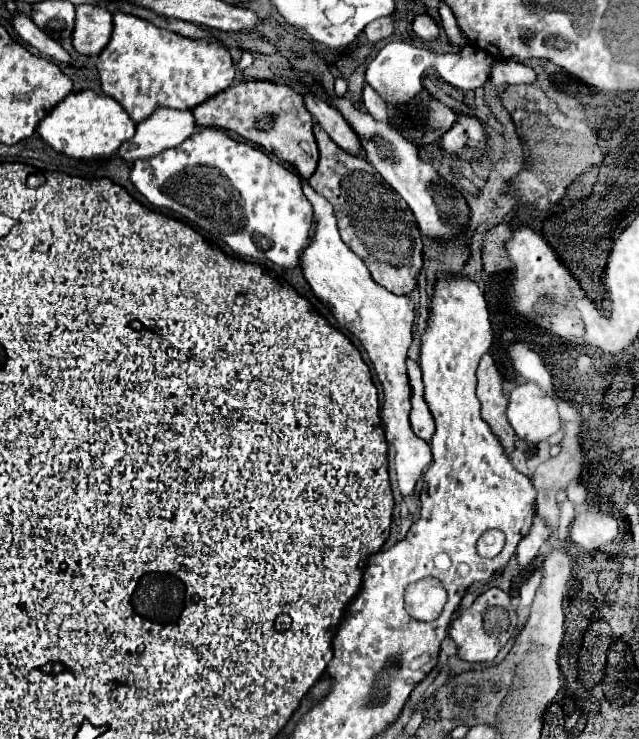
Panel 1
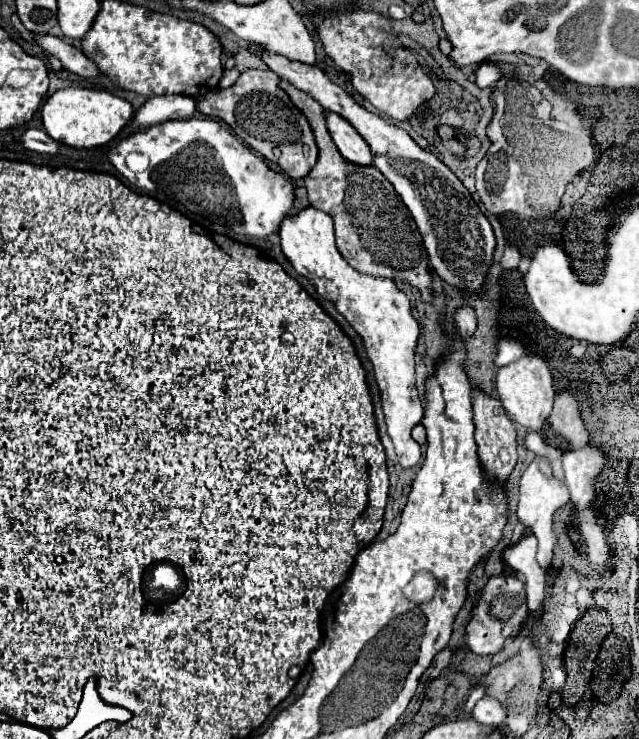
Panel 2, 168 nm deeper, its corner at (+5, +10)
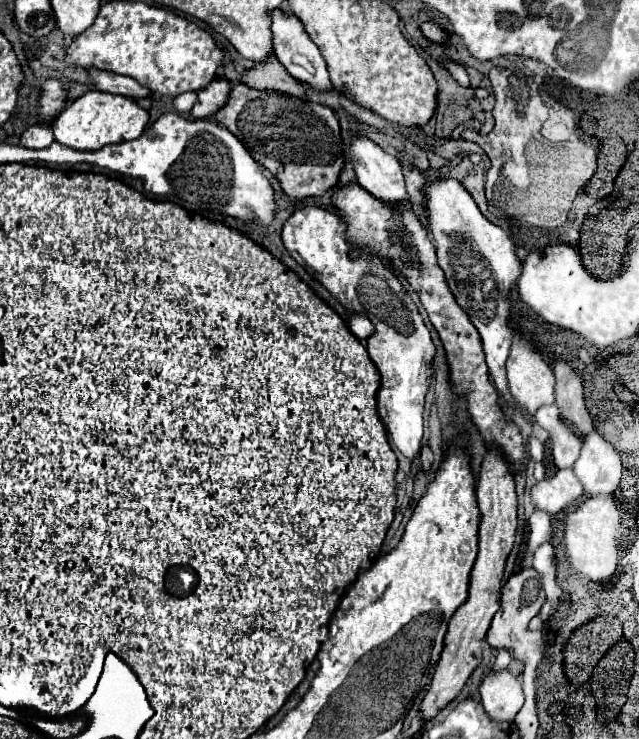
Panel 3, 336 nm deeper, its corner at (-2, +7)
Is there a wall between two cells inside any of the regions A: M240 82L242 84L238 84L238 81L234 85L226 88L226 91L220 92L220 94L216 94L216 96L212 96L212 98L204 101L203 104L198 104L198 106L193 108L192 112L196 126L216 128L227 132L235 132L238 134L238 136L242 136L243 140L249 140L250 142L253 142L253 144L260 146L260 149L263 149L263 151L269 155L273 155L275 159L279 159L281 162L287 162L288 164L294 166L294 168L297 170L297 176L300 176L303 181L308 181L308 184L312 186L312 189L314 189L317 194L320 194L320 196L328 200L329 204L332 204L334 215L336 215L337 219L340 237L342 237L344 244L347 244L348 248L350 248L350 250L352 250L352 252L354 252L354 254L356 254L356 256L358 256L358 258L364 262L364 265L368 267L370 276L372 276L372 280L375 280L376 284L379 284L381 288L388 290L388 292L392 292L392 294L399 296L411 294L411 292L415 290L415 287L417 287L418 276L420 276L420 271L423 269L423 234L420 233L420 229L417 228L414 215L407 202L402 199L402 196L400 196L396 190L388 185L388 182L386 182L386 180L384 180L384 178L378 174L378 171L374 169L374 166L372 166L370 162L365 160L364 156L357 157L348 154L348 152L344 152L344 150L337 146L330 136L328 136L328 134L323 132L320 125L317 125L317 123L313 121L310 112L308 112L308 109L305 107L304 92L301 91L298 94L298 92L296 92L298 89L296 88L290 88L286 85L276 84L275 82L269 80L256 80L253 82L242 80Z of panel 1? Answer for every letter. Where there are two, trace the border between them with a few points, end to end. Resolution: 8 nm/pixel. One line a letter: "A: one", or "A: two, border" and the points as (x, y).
A: two, border (314, 122), (312, 124), (312, 132), (317, 145), (318, 158), (315, 170), (306, 180)

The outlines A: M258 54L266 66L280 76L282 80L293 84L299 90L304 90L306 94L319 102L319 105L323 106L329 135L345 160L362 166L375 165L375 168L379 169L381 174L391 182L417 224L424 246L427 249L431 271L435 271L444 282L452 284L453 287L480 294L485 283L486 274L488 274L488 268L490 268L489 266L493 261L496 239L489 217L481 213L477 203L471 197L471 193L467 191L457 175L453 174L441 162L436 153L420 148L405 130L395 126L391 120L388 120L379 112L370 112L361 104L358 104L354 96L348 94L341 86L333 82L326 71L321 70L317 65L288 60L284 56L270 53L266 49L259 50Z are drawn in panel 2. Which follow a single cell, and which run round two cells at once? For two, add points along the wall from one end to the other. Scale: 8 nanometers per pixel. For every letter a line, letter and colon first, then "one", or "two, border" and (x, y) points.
A: two, border (325, 111), (337, 112), (362, 137), (372, 153), (372, 164)

